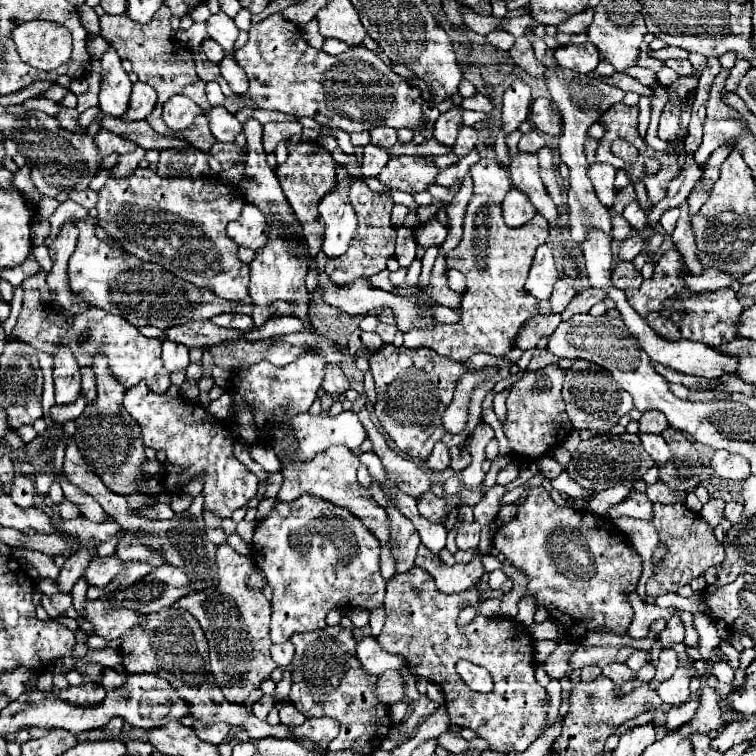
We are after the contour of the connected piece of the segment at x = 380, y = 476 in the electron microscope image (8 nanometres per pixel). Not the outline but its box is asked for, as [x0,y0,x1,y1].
[358,453,384,483]

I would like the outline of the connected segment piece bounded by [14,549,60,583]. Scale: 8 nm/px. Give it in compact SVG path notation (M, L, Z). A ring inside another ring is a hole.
M14 549L14 553L18 553L20 557L24 557L30 565L36 567L38 571L38 577L40 579L50 579L56 583L58 575L60 575L60 567L54 563L54 559L44 553L38 553L38 551L26 551L26 549Z

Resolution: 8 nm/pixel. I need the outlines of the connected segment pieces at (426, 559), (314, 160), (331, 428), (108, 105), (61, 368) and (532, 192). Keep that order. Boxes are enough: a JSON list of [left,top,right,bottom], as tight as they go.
[[416,544,486,593],[276,143,336,251],[288,410,366,461],[100,45,132,117],[52,343,82,405],[510,153,560,229]]

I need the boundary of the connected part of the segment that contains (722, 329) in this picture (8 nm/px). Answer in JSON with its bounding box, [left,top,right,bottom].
[626,249,742,347]

